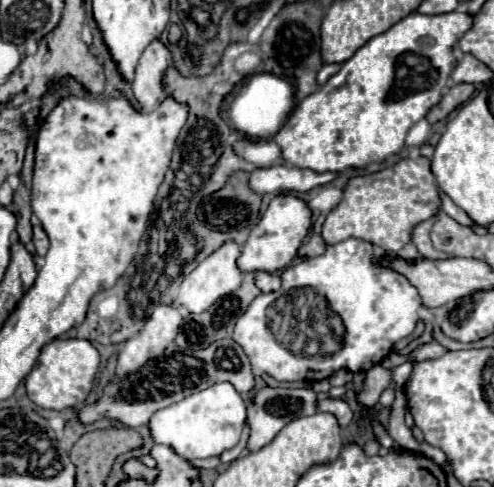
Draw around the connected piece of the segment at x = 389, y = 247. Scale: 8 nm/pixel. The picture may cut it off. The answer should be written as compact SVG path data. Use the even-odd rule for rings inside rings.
M425 157L401 159L377 173L353 177L343 191L341 203L327 215L321 237L327 245L355 237L387 253L397 253L407 245L413 227L433 217L437 211L441 211L441 199L431 173L431 161Z

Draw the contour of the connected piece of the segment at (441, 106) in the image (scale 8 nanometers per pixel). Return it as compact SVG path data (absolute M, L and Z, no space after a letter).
M459 83L459 85L449 87L447 93L441 97L441 101L427 113L429 123L437 123L445 119L455 107L465 103L473 95L473 91L475 91L475 85L469 85L469 83Z

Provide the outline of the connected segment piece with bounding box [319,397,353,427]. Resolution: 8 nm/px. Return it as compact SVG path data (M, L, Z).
M329 397L325 401L319 401L319 411L333 413L339 419L341 427L347 427L353 421L353 411L349 409L349 405L343 399L331 399Z

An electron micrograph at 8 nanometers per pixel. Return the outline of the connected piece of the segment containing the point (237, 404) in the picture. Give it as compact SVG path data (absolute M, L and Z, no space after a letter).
M217 383L209 389L203 389L201 393L193 393L183 401L177 401L153 413L153 417L149 419L149 429L155 443L169 445L179 457L193 461L221 455L223 451L235 447L241 437L245 417L247 407L233 385Z

